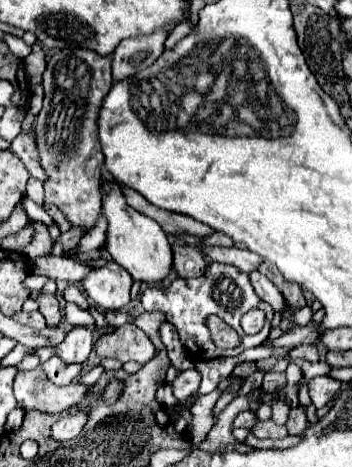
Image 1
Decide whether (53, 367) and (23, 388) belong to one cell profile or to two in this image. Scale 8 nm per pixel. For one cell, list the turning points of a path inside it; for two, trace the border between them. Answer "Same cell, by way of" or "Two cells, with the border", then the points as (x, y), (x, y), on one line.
Two cells, with the border (40, 366), (43, 369), (43, 372), (46, 374), (46, 377), (56, 385), (66, 386), (73, 382), (76, 382)

